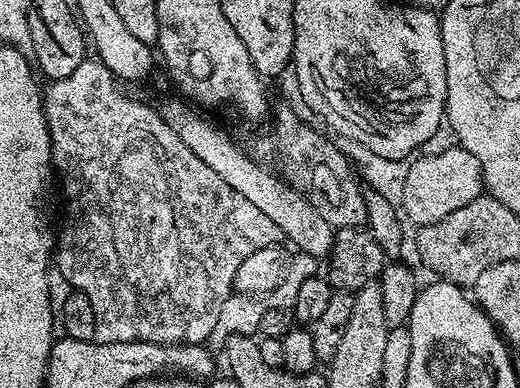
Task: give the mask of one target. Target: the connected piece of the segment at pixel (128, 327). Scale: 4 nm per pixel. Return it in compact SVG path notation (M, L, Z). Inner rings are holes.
M85 59L73 75L65 75L65 79L51 81L43 93L43 114L49 127L51 140L51 163L57 174L57 181L63 184L63 225L57 229L57 268L72 290L89 295L89 303L93 303L95 316L95 340L101 343L129 343L130 341L148 341L162 345L201 345L212 336L217 327L217 319L223 305L228 304L232 296L237 267L253 251L261 251L261 247L279 245L281 234L277 223L264 215L245 195L237 195L217 171L205 167L197 155L189 149L183 140L163 122L163 116L154 108L142 105L123 94L124 86L117 80L116 74L105 67L98 59Z

